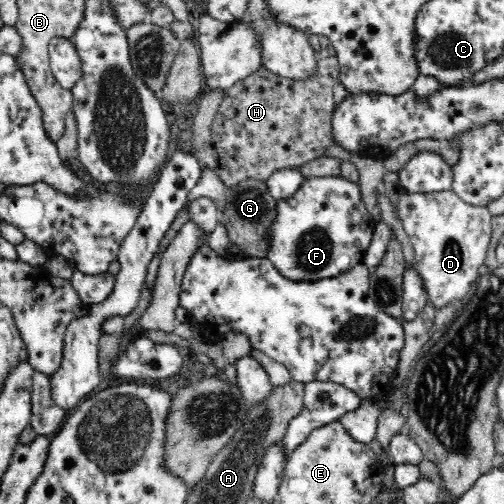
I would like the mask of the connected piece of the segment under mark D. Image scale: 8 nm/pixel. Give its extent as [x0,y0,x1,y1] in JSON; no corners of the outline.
[396,190,492,310]

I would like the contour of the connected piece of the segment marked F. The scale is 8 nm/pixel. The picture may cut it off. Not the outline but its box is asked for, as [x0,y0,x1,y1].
[264,176,375,282]

